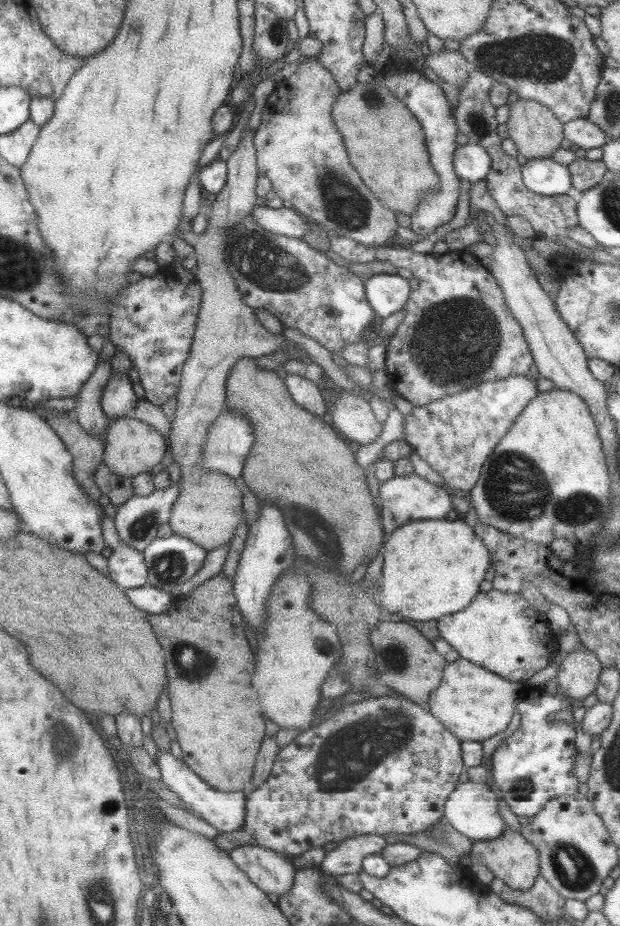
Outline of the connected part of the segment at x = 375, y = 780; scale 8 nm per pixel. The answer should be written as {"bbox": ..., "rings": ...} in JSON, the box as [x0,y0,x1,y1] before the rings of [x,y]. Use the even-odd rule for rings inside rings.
{"bbox":[215,693,462,858],"rings":[[[400,693],[364,699],[344,706],[324,726],[311,726],[283,746],[270,776],[246,795],[243,826],[215,839],[224,851],[238,845],[260,845],[291,858],[324,847],[326,842],[340,842],[361,834],[424,832],[443,818],[446,801],[456,788],[462,770],[461,740],[430,711]]]}

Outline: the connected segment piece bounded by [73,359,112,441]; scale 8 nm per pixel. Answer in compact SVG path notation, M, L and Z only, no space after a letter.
M102 359L96 370L76 395L77 401L73 410L80 426L88 433L106 438L111 419L102 410L101 396L111 377L110 359Z

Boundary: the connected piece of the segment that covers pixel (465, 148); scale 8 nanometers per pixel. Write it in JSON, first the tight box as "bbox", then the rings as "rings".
{"bbox":[453,143,491,184],"rings":[[[475,143],[459,145],[453,157],[456,175],[471,184],[486,179],[491,170],[491,157],[486,149]]]}

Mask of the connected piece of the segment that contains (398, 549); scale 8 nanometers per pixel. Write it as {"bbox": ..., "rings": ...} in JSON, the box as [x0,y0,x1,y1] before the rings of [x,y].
{"bbox":[382,517,490,622],"rings":[[[463,517],[412,521],[394,530],[384,544],[382,604],[388,612],[404,618],[437,622],[446,614],[464,610],[474,600],[490,565],[487,547]]]}

